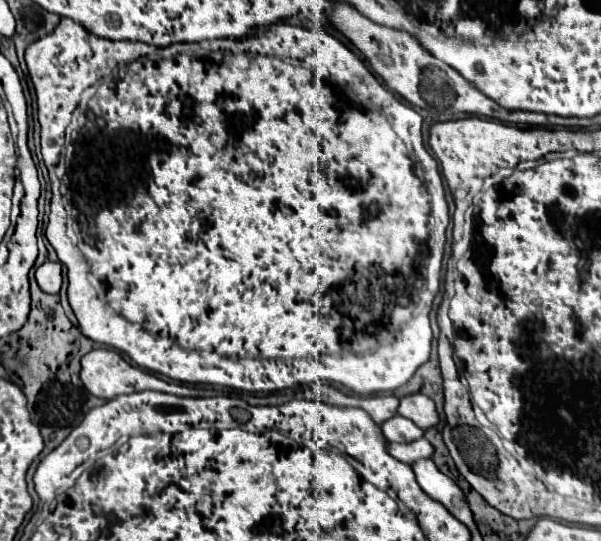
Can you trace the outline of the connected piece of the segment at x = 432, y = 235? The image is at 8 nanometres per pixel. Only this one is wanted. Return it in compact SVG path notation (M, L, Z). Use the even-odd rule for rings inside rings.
M60 19L48 37L28 45L26 65L38 95L38 121L42 127L40 143L52 179L52 211L46 239L54 247L60 263L68 267L68 303L86 337L116 347L136 365L162 373L174 381L210 383L256 394L270 394L294 385L310 385L316 379L342 383L358 395L394 391L428 361L432 345L428 313L440 287L446 243L444 233L448 227L442 177L434 157L424 146L420 131L422 117L392 91L382 87L366 65L326 30L312 31L298 25L278 23L268 27L266 33L260 31L244 41L214 39L176 43L160 49L132 41L104 41L80 29L76 21ZM64 145L70 145L72 149L72 165L70 169L64 169L64 173L68 173L68 195L64 195L64 181L54 175L58 161L64 163ZM76 233L88 233L90 243L86 245L94 251L90 259L74 243Z

